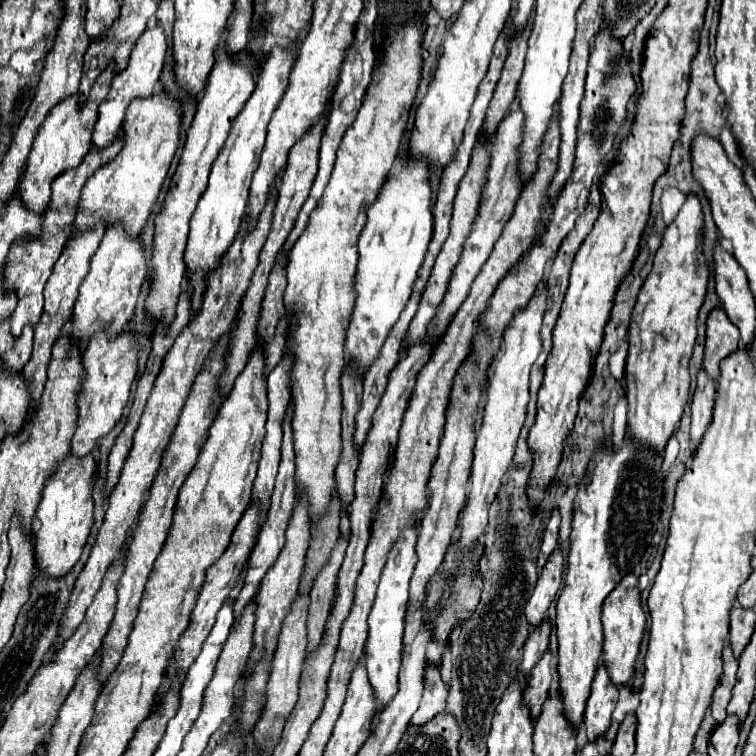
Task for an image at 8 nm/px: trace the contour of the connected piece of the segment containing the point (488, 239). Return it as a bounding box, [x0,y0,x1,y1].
[422,109,520,343]

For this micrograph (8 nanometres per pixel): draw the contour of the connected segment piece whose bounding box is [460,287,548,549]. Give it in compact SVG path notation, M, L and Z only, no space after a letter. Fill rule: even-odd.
M542 287L538 293L532 295L530 303L524 309L514 313L510 325L504 331L504 345L498 351L492 365L490 381L486 387L486 405L482 411L482 427L478 431L476 445L474 445L470 491L466 497L466 505L460 513L462 517L460 519L460 545L464 549L468 549L484 533L488 525L490 503L494 501L496 491L500 489L502 477L514 457L516 441L520 437L520 431L526 419L526 407L530 401L530 393L528 393L530 369L542 351L540 329L542 329L542 319L546 311L546 297L548 297L548 287Z

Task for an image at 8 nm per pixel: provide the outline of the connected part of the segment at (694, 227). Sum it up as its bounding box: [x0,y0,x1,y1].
[626,193,710,451]

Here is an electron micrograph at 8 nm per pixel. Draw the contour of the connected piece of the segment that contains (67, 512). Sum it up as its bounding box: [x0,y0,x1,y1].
[34,455,96,579]

